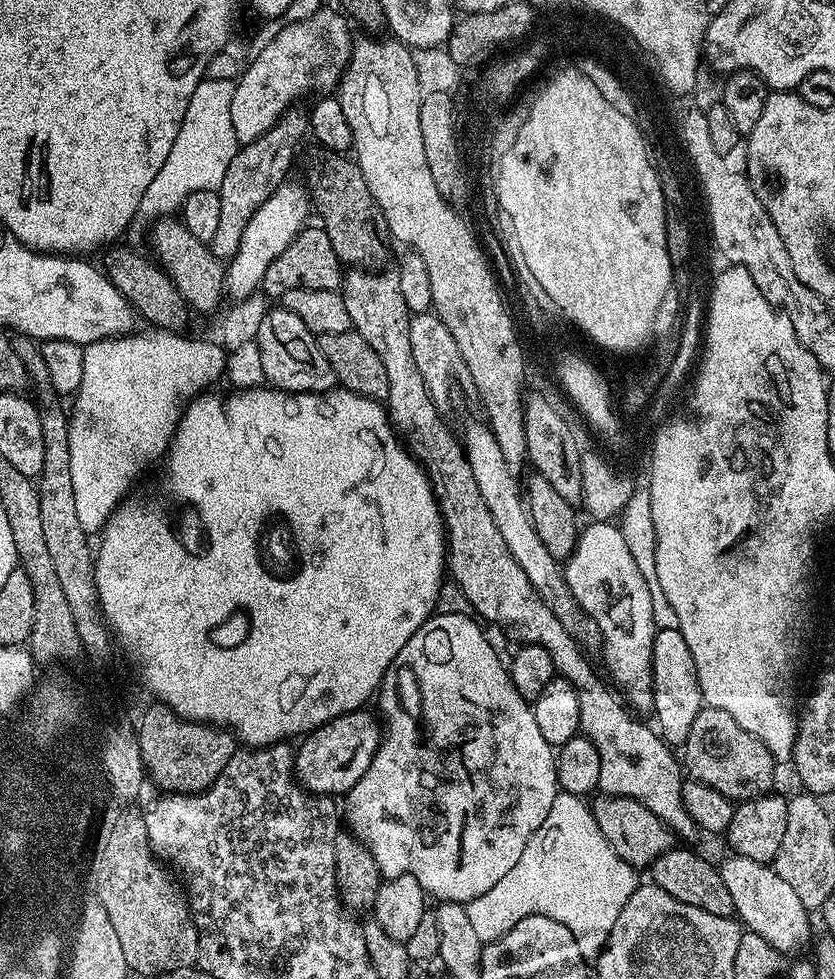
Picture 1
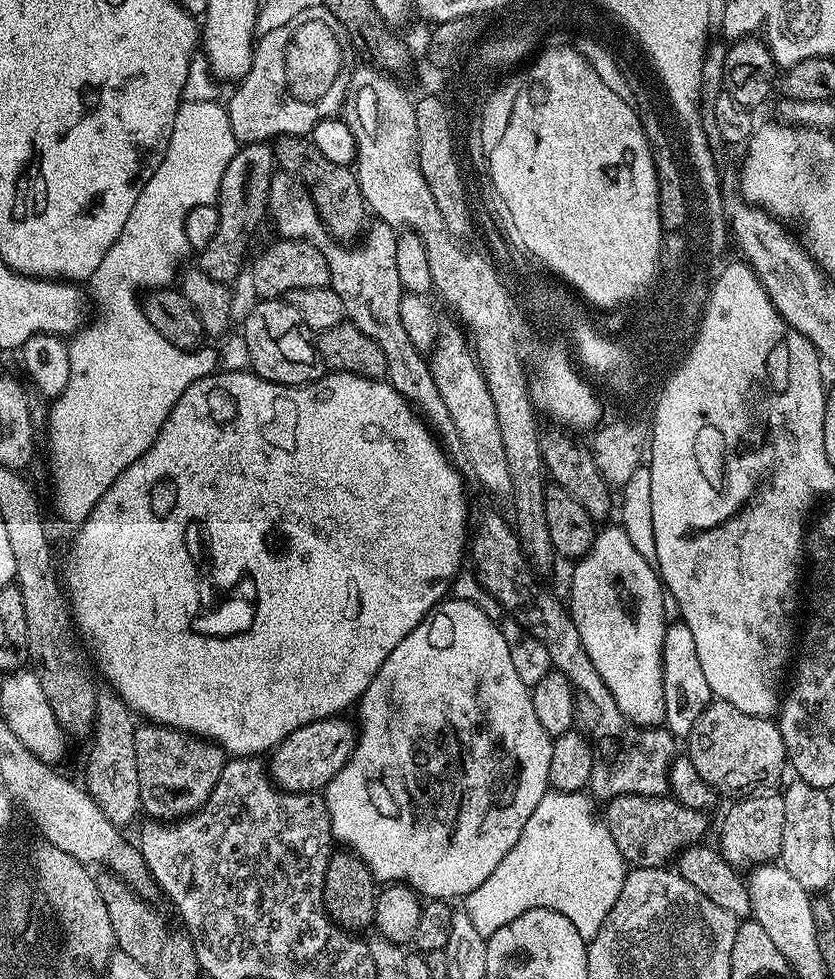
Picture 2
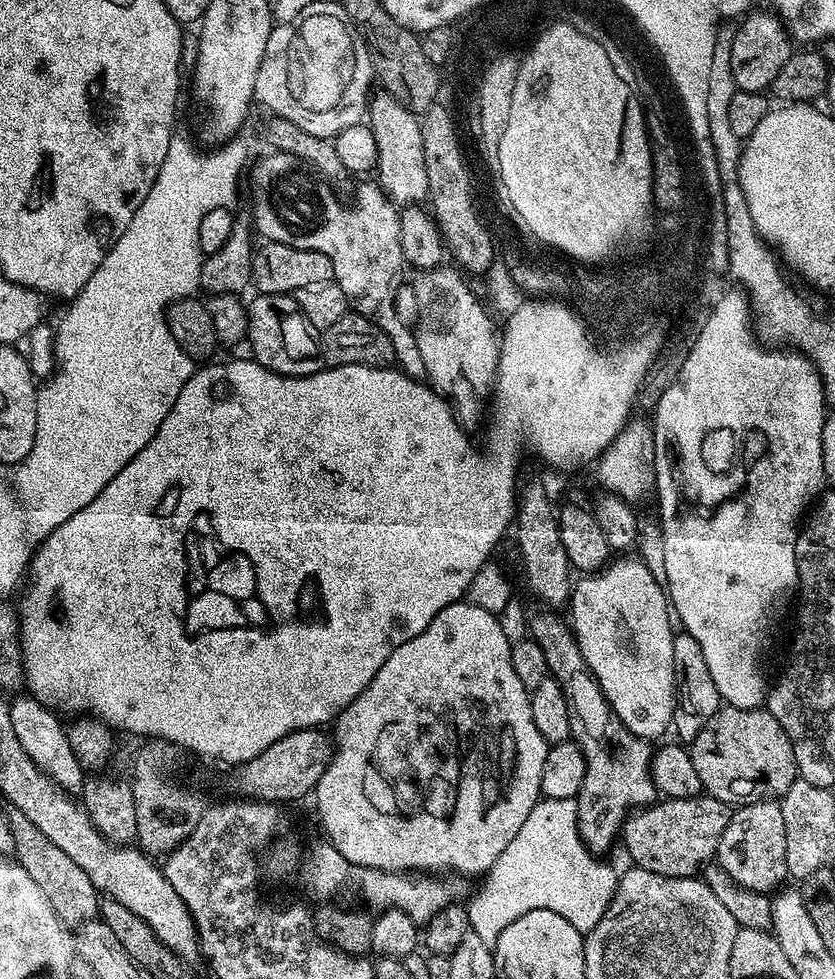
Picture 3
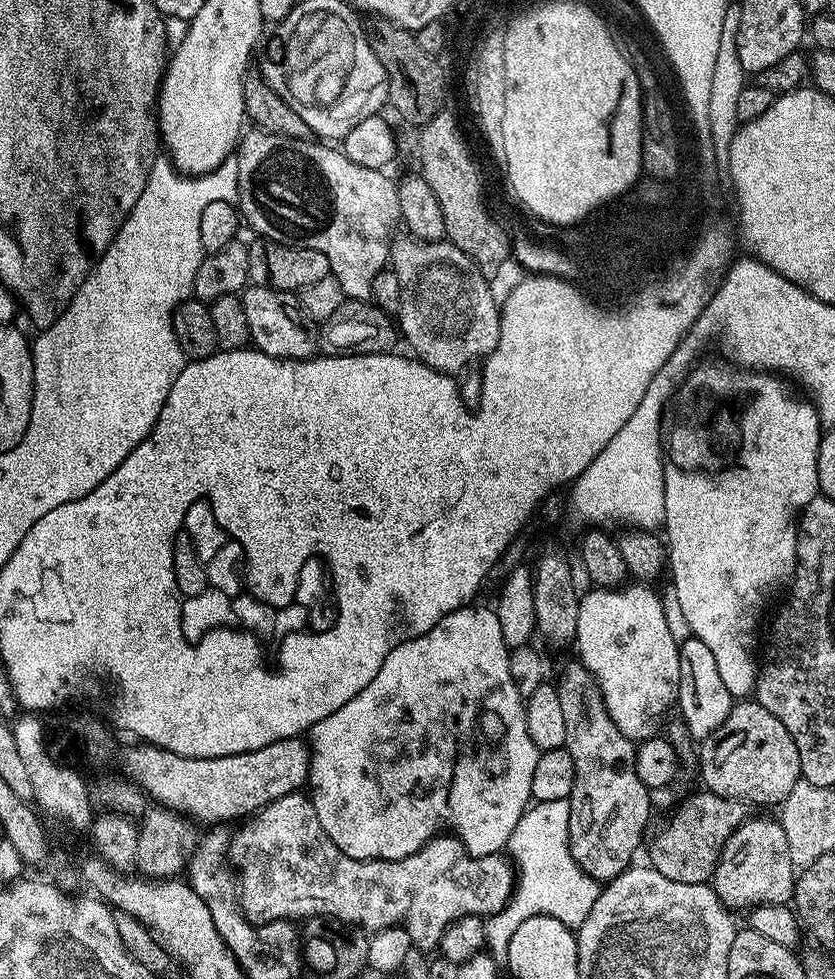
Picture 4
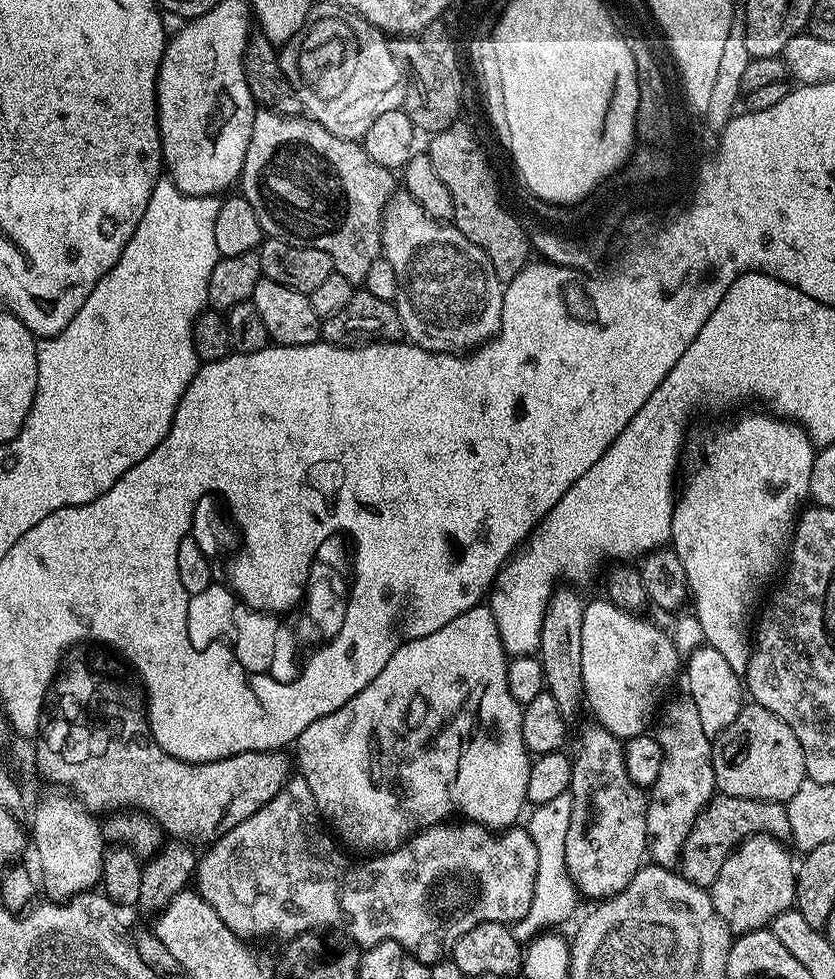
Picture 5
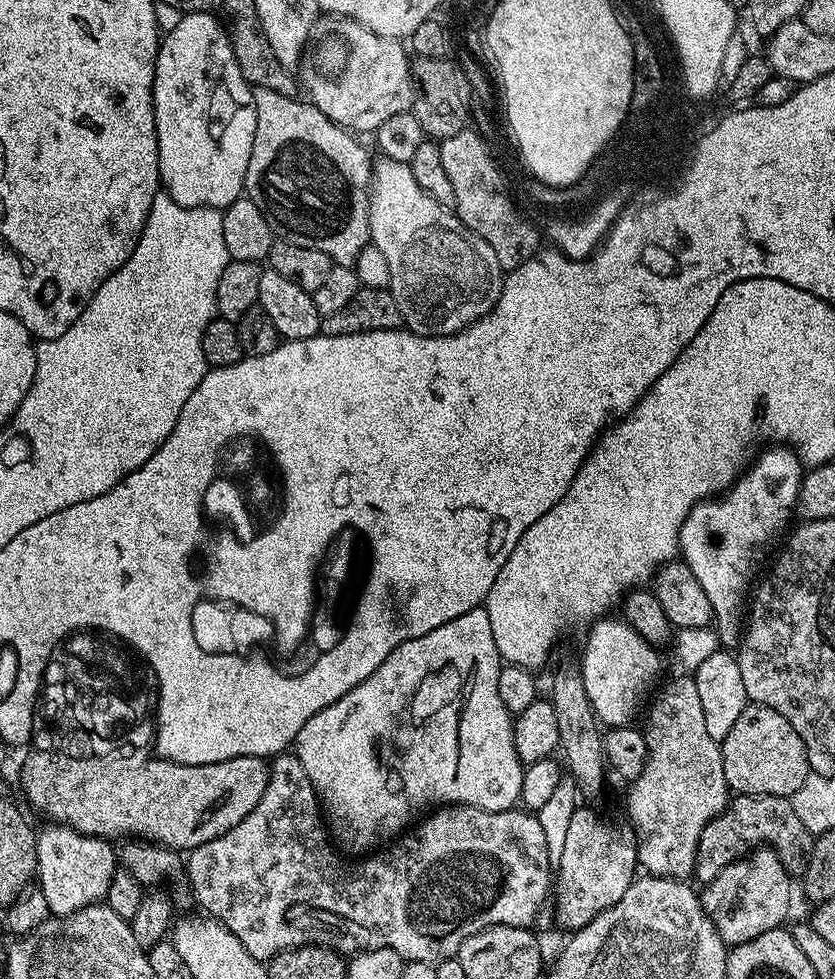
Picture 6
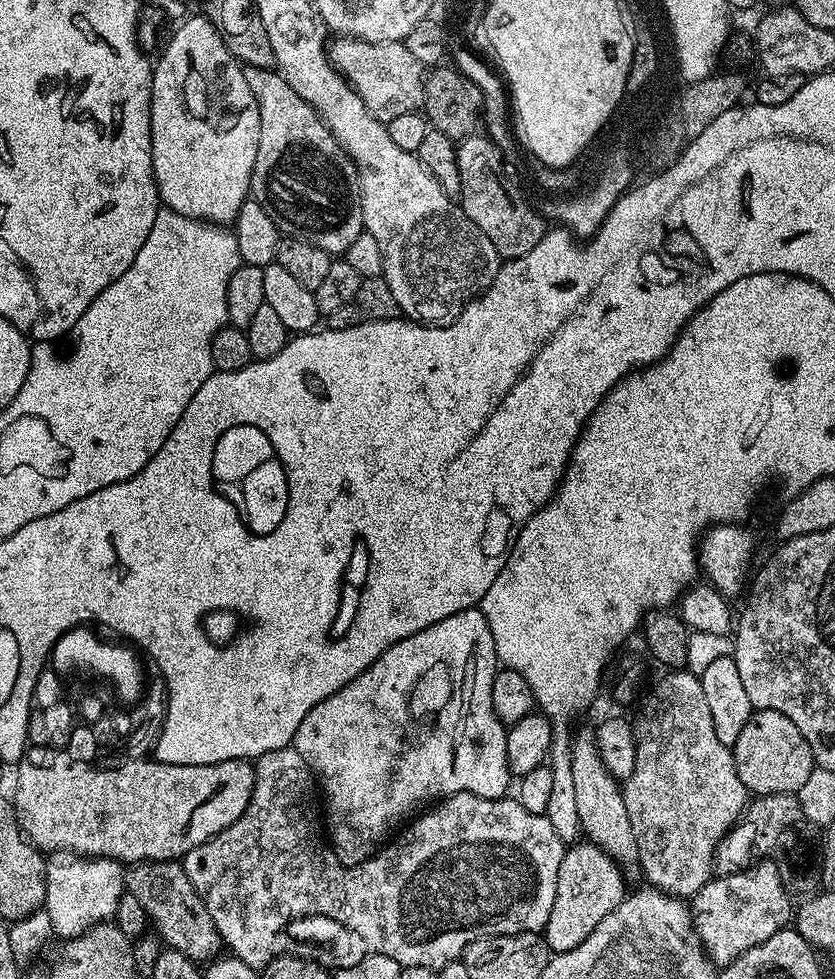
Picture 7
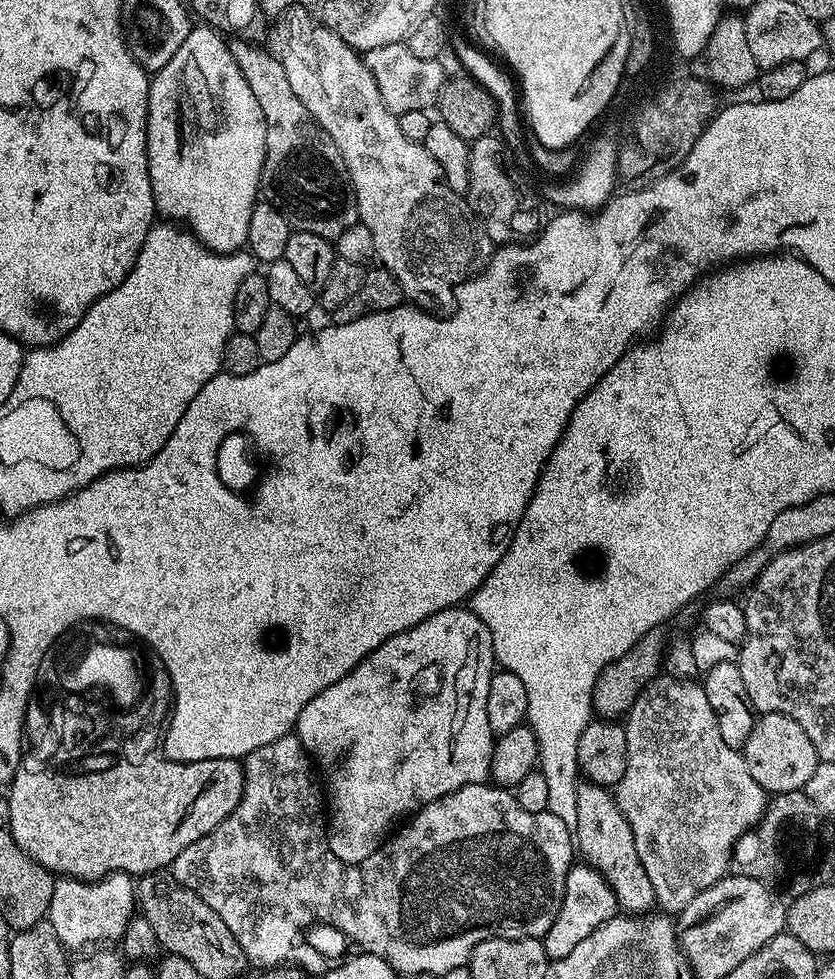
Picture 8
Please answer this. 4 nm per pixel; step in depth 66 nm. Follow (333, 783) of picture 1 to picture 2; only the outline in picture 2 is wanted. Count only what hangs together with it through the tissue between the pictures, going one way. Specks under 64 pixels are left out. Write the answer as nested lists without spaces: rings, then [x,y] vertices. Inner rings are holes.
[[[329,718],[327,720],[315,720],[298,730],[294,730],[284,741],[276,745],[271,753],[272,768],[270,764],[270,776],[277,789],[286,793],[298,794],[298,792],[316,792],[328,787],[328,783],[335,778],[346,766],[348,759],[352,757],[355,748],[355,740],[358,732],[352,728],[344,718]]]

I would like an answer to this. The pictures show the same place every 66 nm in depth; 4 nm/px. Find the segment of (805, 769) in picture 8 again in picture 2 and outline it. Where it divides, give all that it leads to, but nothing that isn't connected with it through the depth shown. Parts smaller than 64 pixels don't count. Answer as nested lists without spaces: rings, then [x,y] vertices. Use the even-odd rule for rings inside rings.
[[[723,702],[709,703],[698,722],[694,722],[686,744],[686,759],[694,762],[694,770],[702,774],[704,781],[717,794],[751,793],[755,784],[778,779],[780,771],[786,768],[784,739],[779,727],[771,719],[751,716]]]

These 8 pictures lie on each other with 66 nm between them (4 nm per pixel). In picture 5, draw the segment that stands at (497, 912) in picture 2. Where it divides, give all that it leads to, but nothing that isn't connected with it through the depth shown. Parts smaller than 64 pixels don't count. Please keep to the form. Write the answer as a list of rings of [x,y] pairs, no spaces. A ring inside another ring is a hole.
[[[571,791],[558,794],[551,802],[542,802],[531,809],[532,817],[526,821],[526,827],[534,846],[538,850],[538,868],[534,882],[534,898],[530,910],[519,921],[521,933],[536,934],[541,930],[552,930],[555,924],[564,924],[576,912],[578,893],[570,874],[566,870],[566,829],[570,826]]]

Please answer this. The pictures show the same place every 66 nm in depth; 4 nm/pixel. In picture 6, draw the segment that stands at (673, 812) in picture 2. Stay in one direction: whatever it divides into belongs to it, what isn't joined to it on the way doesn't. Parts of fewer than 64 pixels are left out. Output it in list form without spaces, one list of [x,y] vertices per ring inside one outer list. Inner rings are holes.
[[[754,794],[753,796],[733,795],[728,804],[706,826],[700,835],[696,851],[695,879],[700,879],[701,885],[708,884],[726,866],[730,866],[742,855],[740,840],[747,846],[763,846],[773,848],[786,866],[788,875],[793,878],[803,877],[808,870],[808,859],[812,853],[814,835],[806,828],[805,823],[798,818],[791,799],[787,796],[774,794]]]

